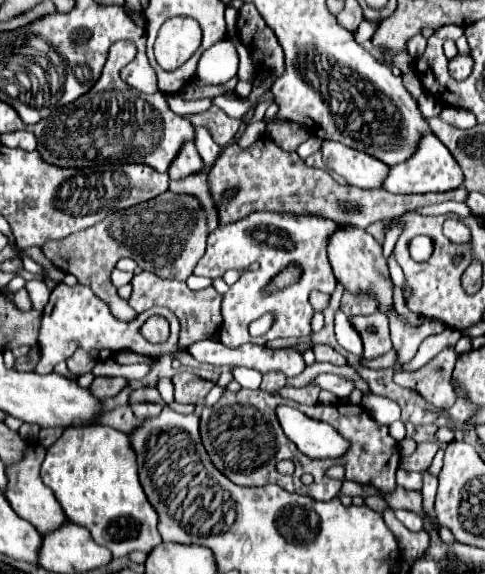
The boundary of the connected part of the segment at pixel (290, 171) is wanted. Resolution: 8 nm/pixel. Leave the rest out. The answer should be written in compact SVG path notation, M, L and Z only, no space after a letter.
M260 137L248 149L230 145L222 151L216 165L208 173L210 195L218 209L220 225L240 221L254 211L270 213L292 213L292 215L318 215L332 219L340 225L368 227L370 223L384 221L424 205L434 205L454 199L464 202L467 189L462 186L448 193L426 193L426 195L394 195L386 189L358 189L352 185L336 183L324 169L308 167L296 151L284 151L270 137Z

